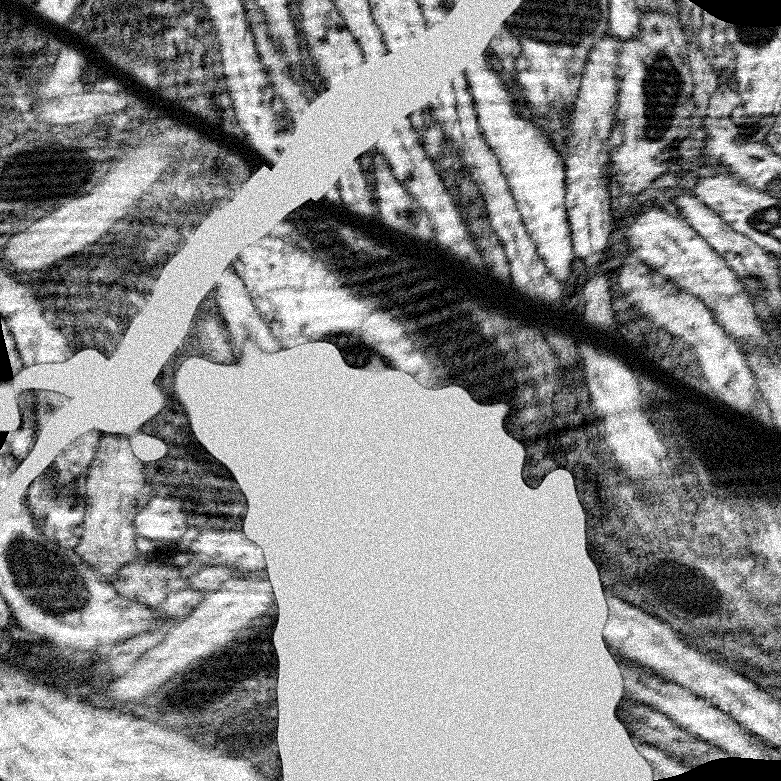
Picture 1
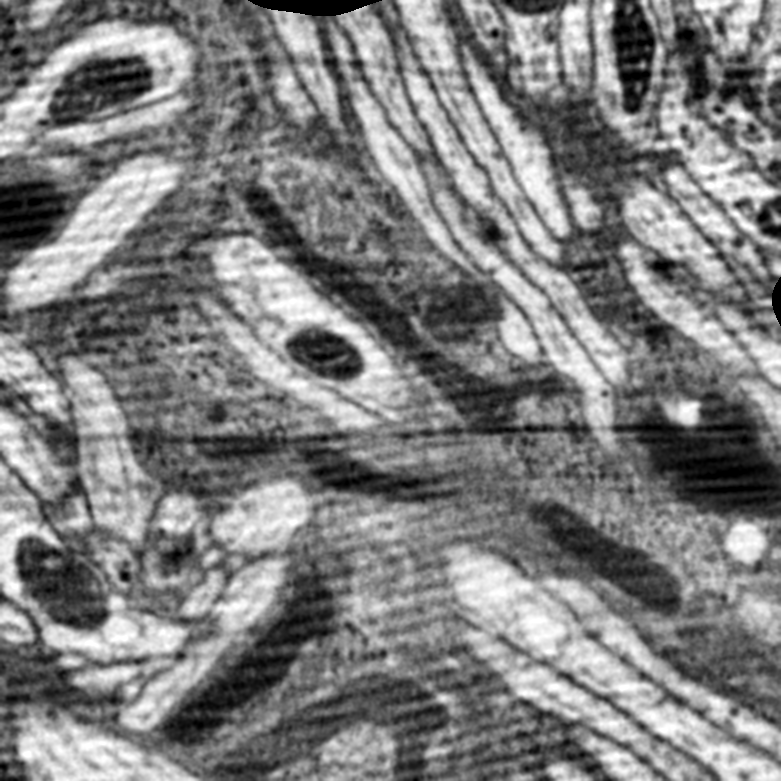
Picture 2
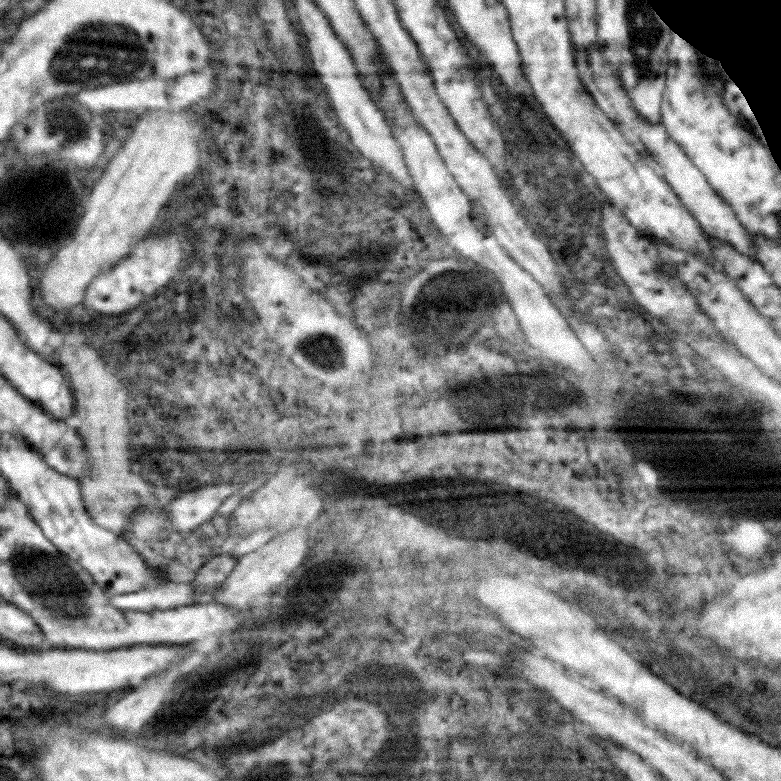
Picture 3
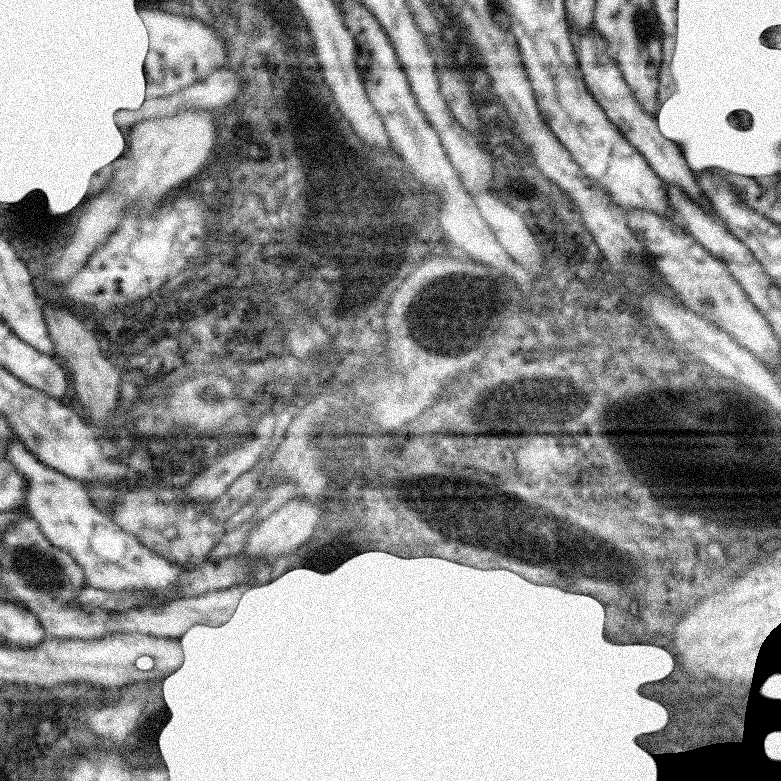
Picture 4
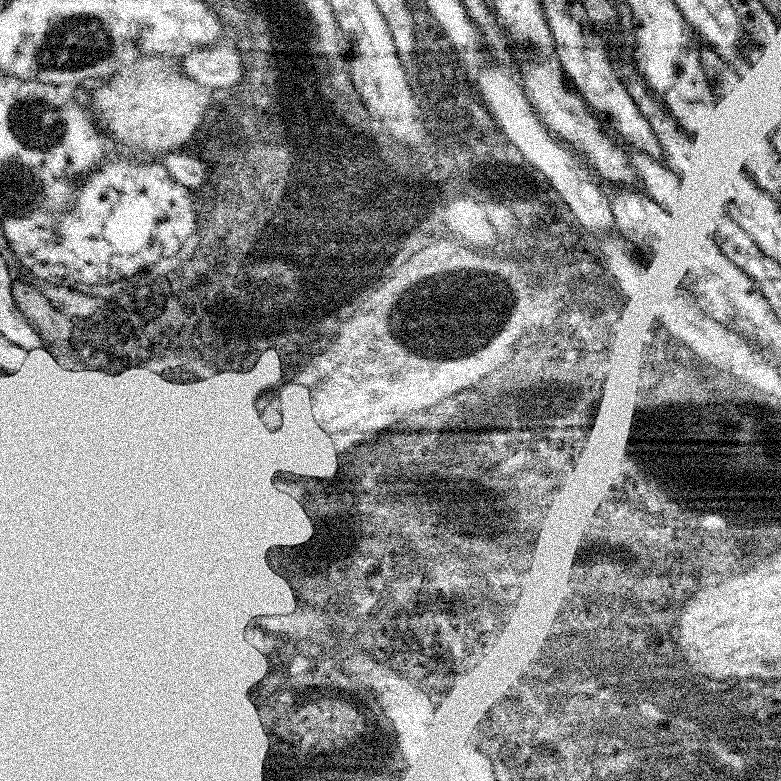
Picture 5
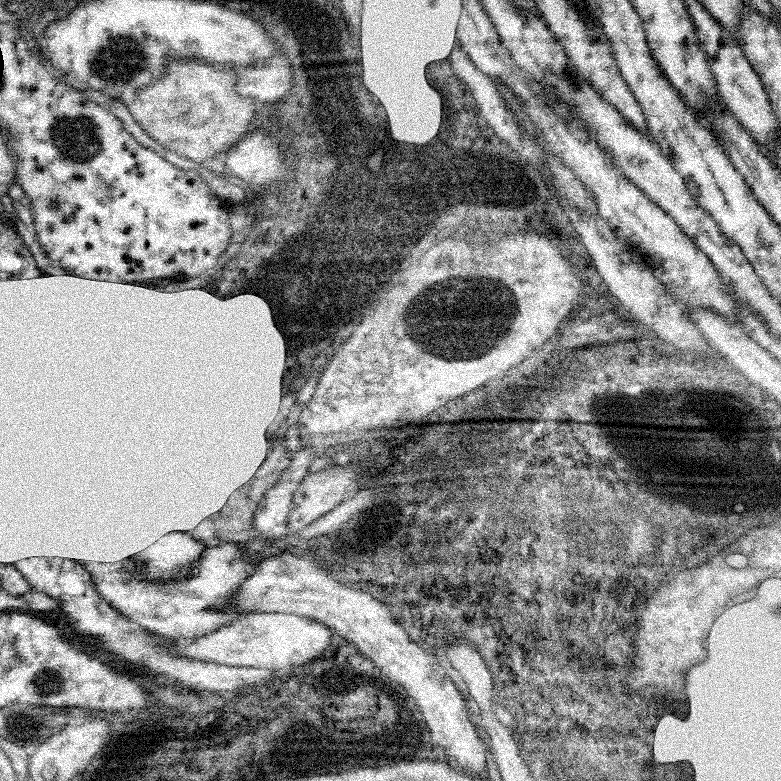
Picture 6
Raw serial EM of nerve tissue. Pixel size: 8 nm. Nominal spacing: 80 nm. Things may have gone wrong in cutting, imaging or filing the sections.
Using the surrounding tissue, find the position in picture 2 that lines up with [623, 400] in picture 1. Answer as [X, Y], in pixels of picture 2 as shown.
[609, 421]

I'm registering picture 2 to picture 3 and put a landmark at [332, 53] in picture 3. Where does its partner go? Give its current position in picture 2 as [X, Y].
[343, 38]

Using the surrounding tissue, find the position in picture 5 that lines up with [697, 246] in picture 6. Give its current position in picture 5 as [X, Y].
[732, 256]

